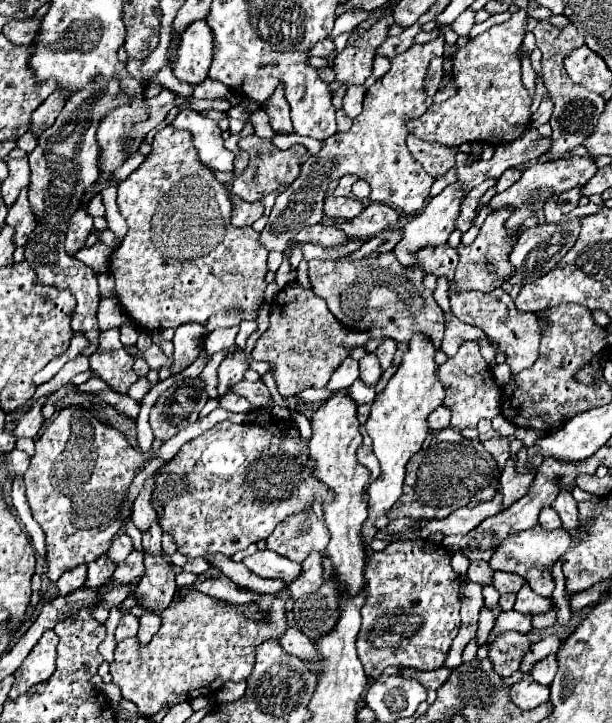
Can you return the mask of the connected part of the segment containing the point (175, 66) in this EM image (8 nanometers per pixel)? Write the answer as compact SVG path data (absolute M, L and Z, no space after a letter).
M204 20L192 22L182 32L178 58L170 64L172 72L180 82L196 86L208 76L210 62L212 62L212 32Z

